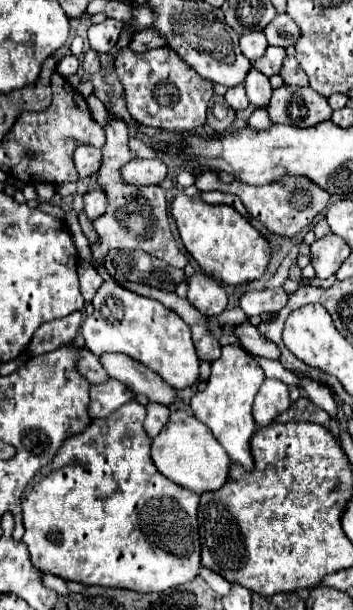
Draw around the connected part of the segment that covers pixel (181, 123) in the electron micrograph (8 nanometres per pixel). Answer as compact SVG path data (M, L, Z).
M122 48L116 58L116 72L124 86L128 112L138 124L152 126L158 130L182 130L182 132L196 130L206 124L206 110L212 98L212 82L198 78L198 74L194 74L194 70L190 70L182 62L182 58L178 58L178 54L174 54L170 48L156 48L156 50L148 50L146 54L134 54L128 52L128 48Z

